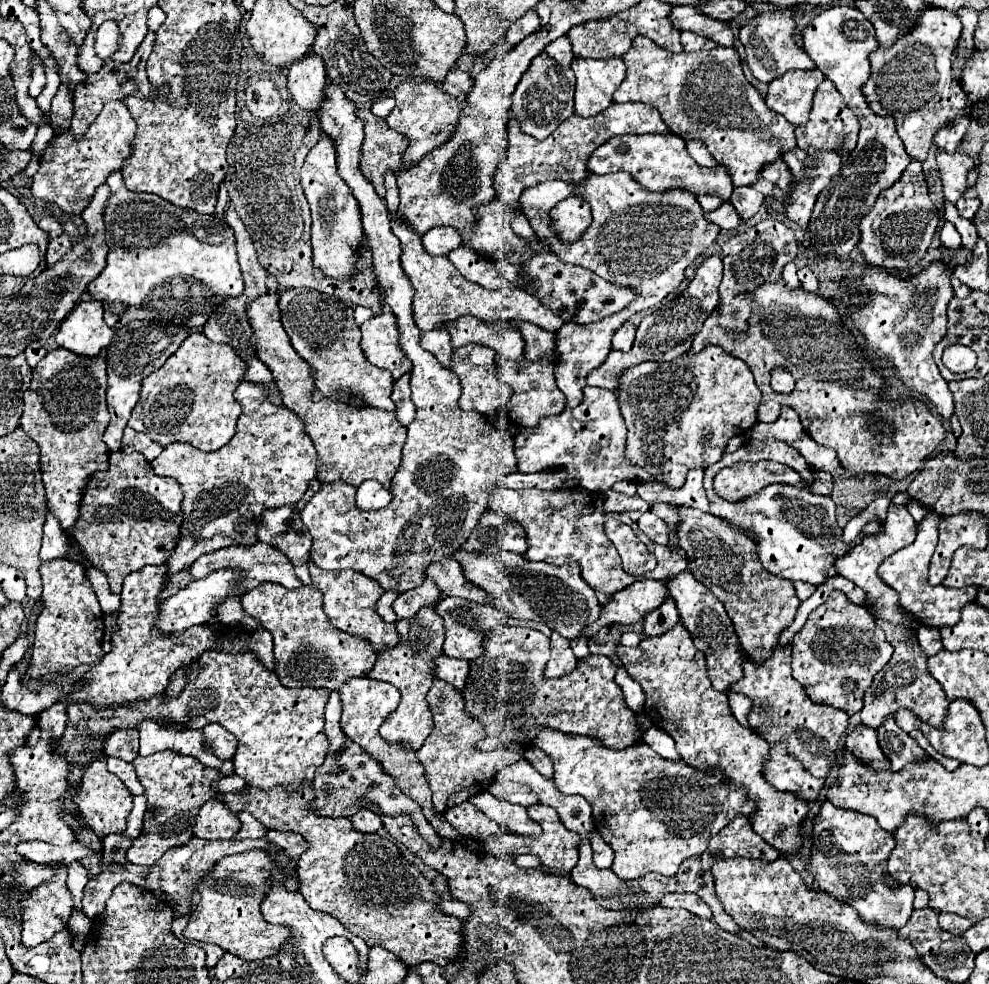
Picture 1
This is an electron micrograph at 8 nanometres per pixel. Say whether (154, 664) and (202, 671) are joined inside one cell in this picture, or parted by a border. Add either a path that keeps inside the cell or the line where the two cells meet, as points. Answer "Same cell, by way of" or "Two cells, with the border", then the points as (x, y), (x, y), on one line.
Two cells, with the border (191, 664), (198, 660), (199, 656), (209, 648), (218, 648), (234, 653), (245, 650), (253, 652)

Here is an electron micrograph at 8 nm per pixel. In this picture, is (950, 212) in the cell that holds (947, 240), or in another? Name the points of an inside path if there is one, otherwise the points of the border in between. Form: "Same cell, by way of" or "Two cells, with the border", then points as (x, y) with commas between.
Two cells, with the border (947, 221), (951, 222), (953, 226)

